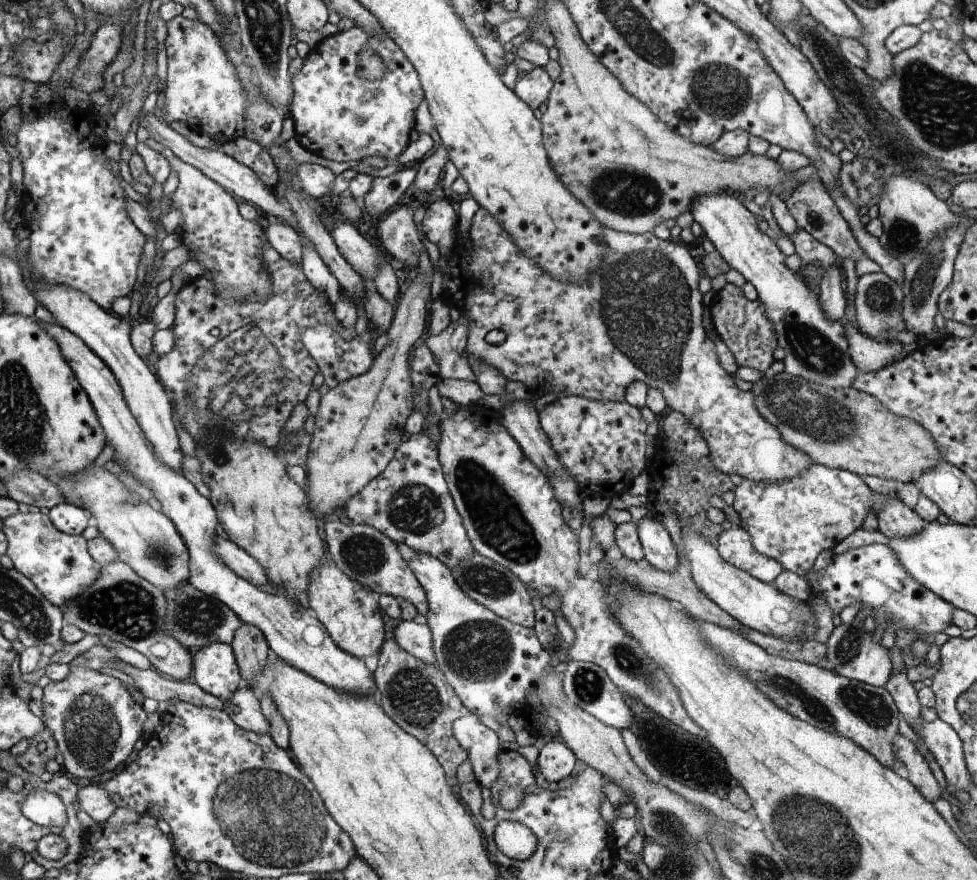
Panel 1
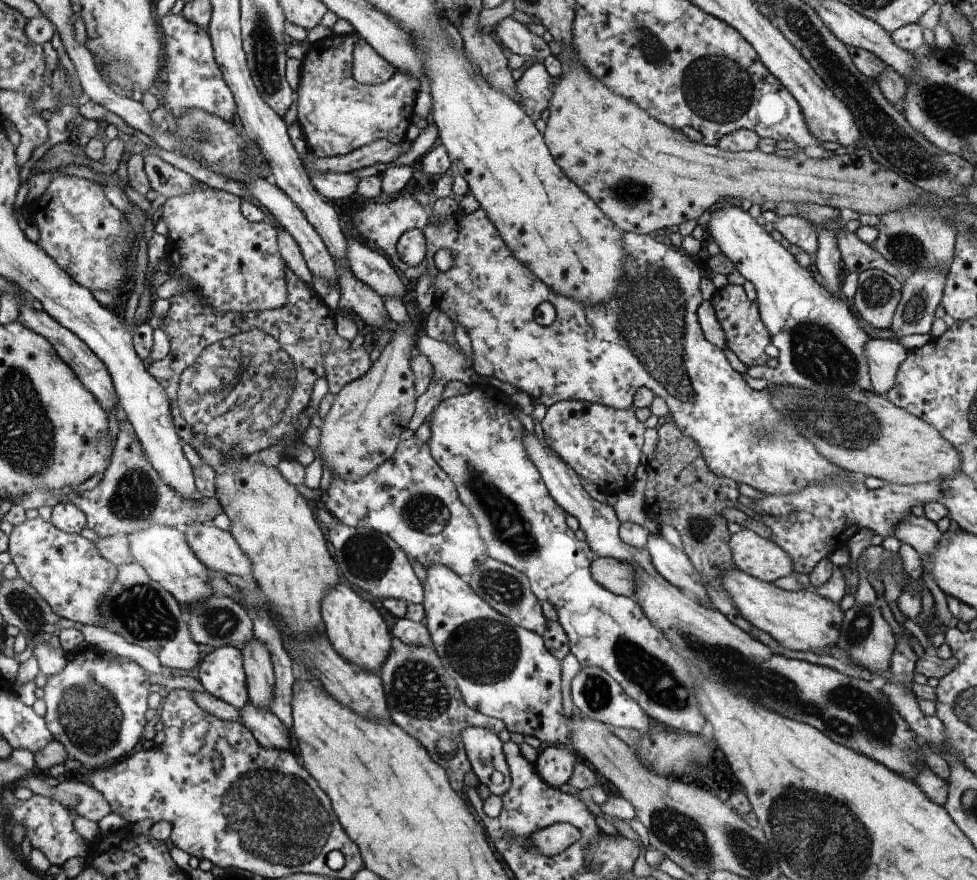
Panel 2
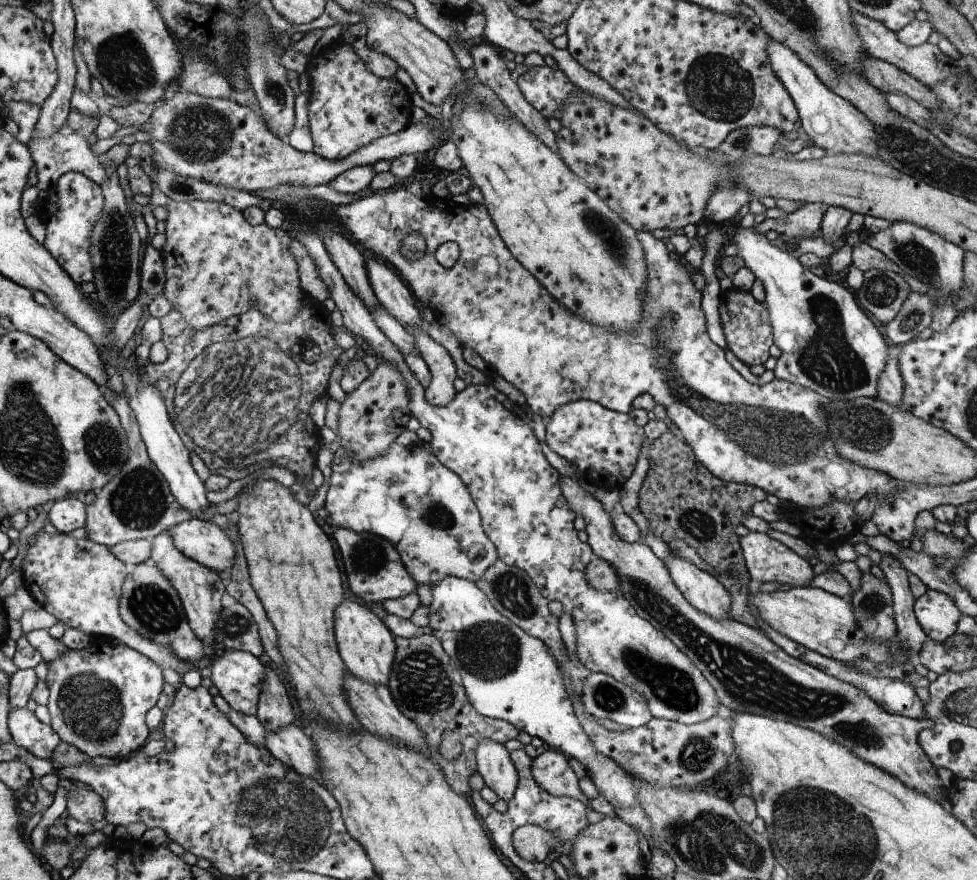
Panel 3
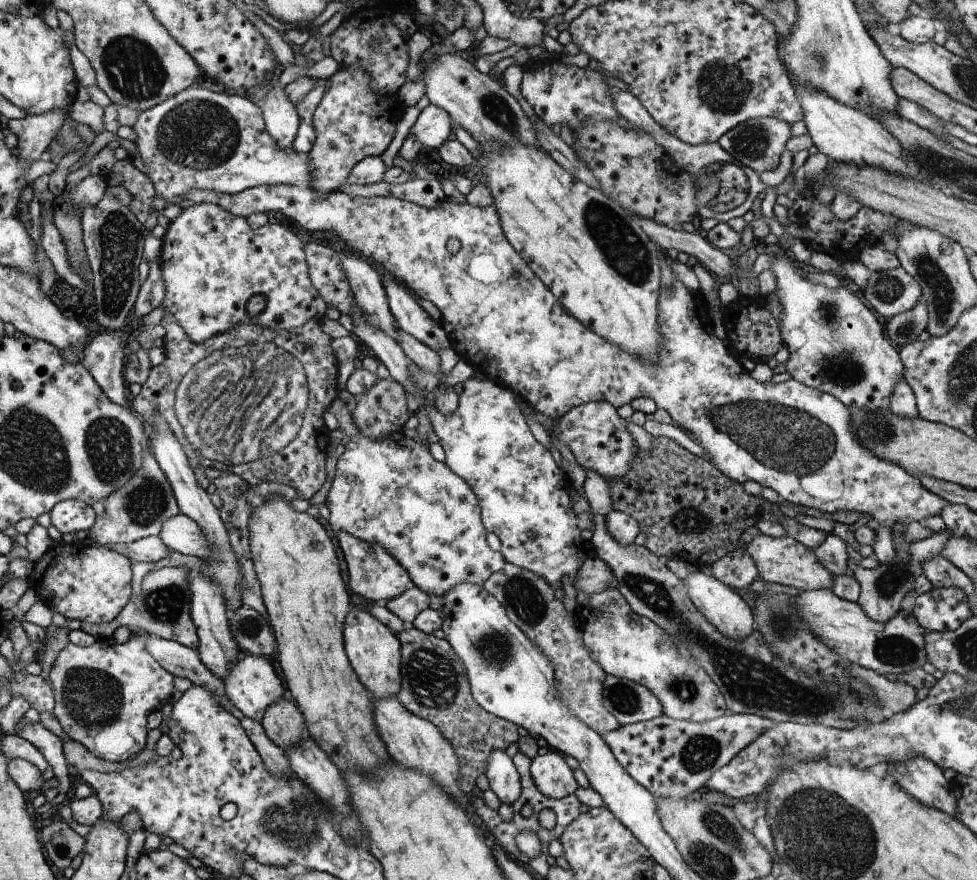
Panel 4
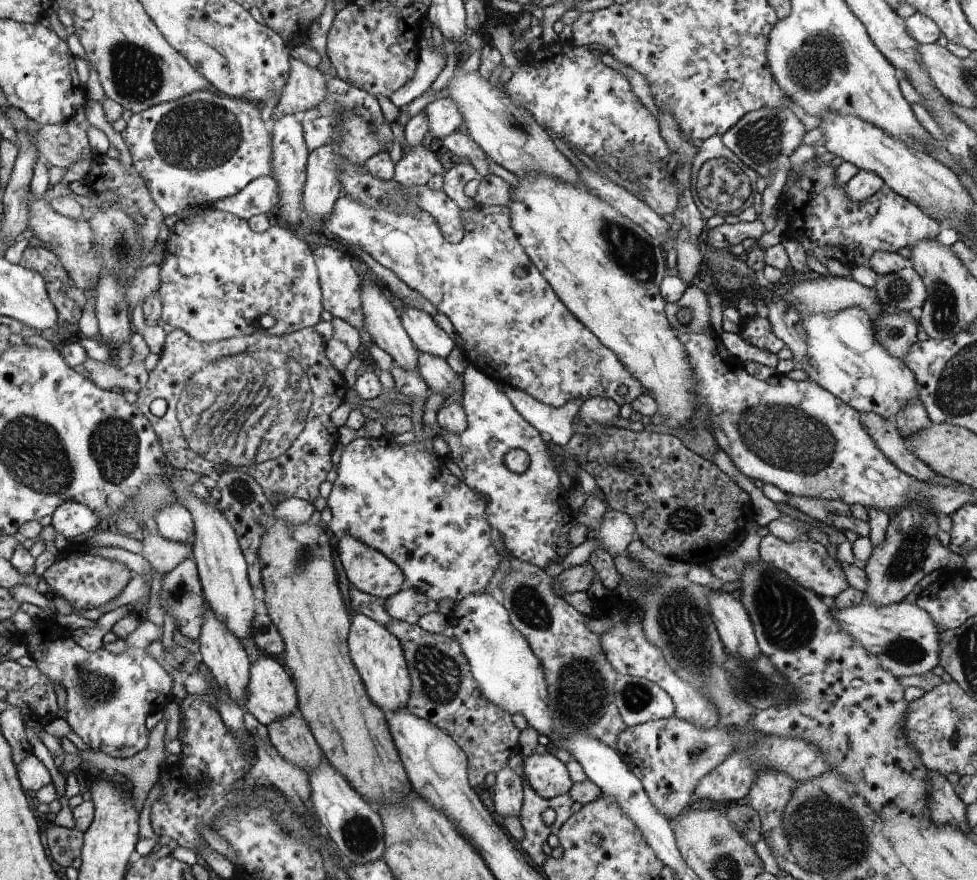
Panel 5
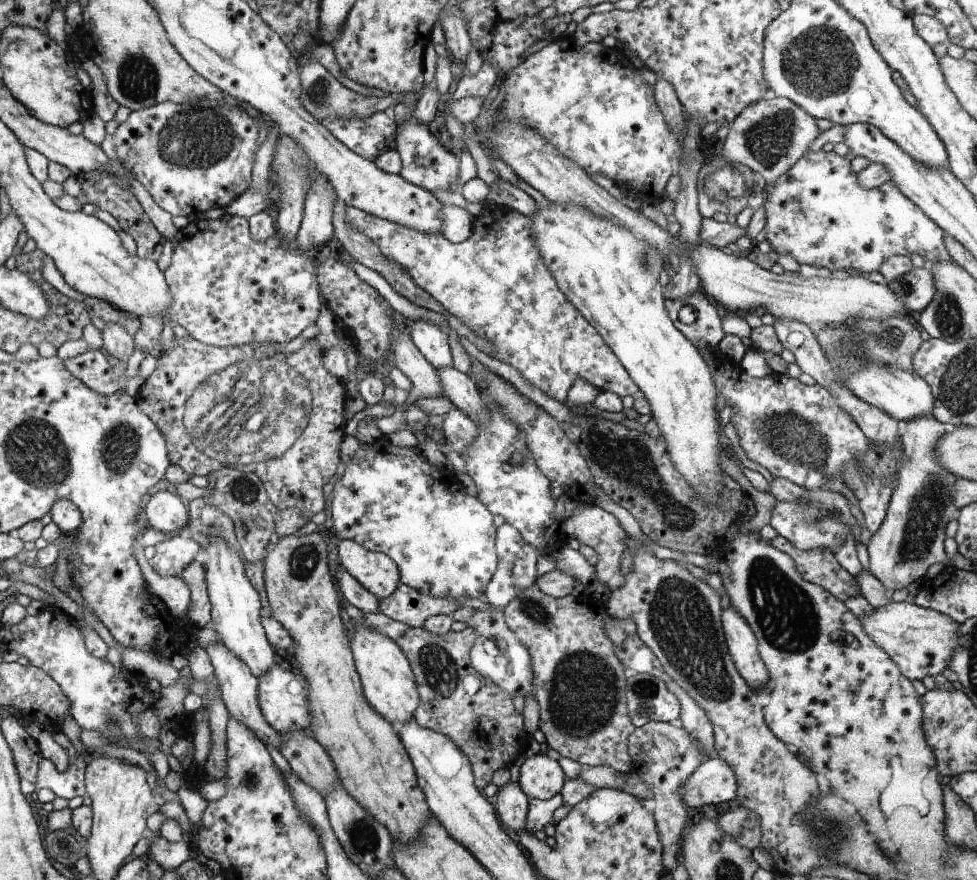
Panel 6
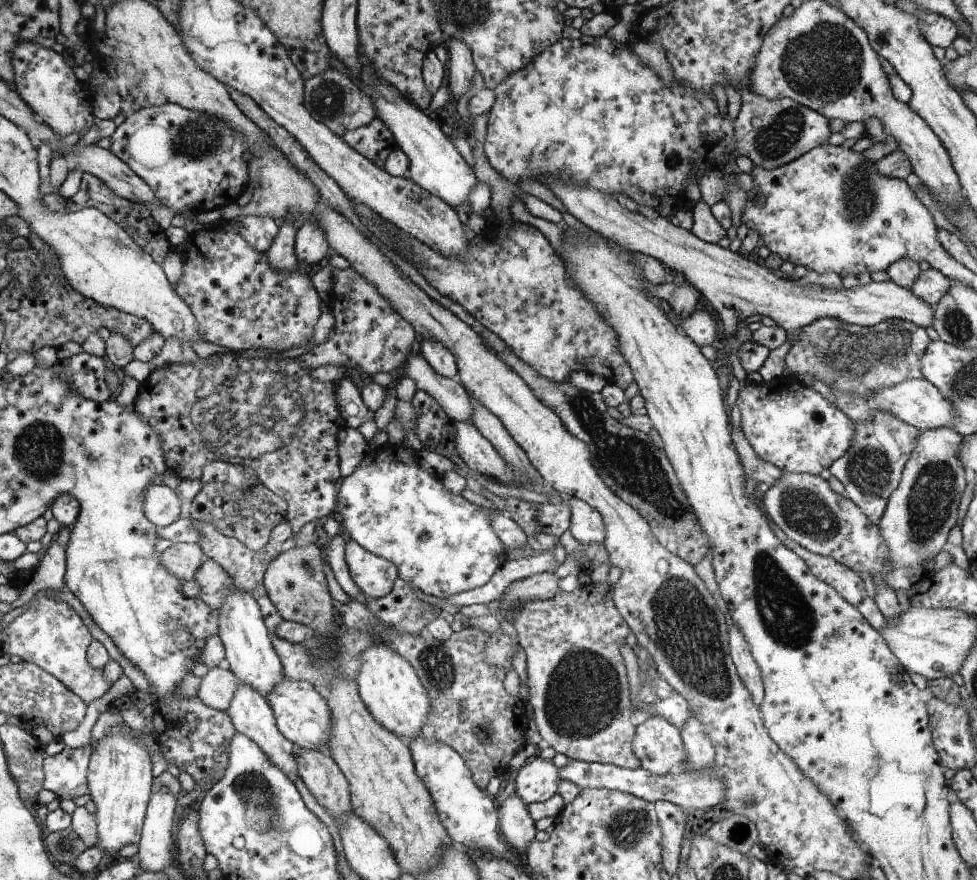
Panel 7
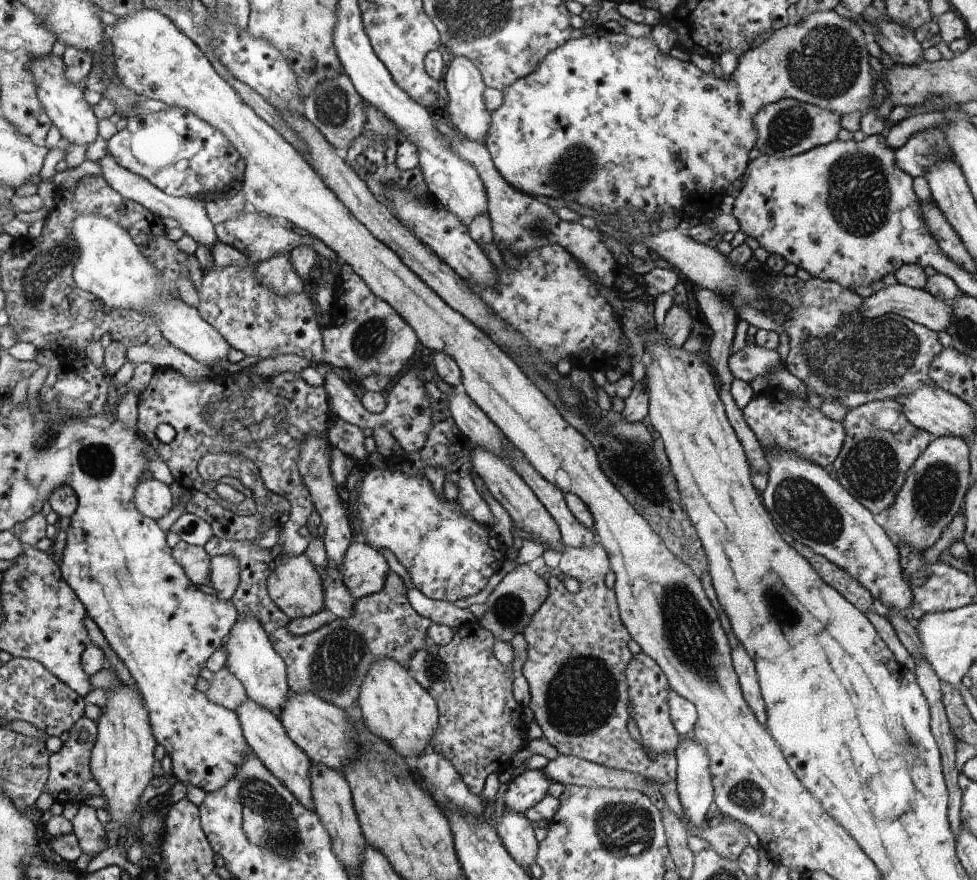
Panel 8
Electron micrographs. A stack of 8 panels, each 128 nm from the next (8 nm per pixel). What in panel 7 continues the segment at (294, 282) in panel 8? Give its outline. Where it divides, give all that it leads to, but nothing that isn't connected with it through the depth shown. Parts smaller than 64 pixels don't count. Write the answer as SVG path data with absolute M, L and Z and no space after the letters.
M292 221L282 224L271 248L266 253L272 266L281 273L287 273L300 266L295 256L295 237L299 226L300 223Z

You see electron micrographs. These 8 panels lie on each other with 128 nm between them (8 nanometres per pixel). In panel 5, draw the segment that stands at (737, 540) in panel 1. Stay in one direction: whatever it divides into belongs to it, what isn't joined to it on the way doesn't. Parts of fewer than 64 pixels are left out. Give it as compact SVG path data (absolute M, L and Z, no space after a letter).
M768 535L760 542L760 558L772 564L777 570L791 577L799 586L824 598L836 596L849 585L840 562L836 563L828 554L827 548L813 540L782 541L779 537Z

